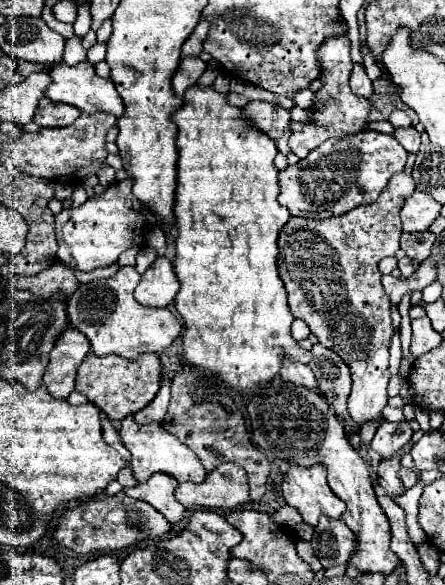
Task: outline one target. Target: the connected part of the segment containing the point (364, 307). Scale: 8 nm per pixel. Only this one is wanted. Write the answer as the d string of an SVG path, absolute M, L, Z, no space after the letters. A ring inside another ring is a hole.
M397 173L395 179L383 189L377 201L371 205L355 207L343 215L333 215L329 219L309 219L309 217L291 217L279 233L279 255L277 267L289 295L291 313L297 319L303 319L311 333L319 339L321 345L335 351L351 369L353 389L347 401L347 411L357 425L371 421L383 421L383 409L387 405L387 383L389 383L389 339L393 335L391 325L391 307L389 297L381 285L381 273L377 263L383 257L395 255L399 249L401 237L401 219L399 211L405 199L415 191L413 177L407 173Z

